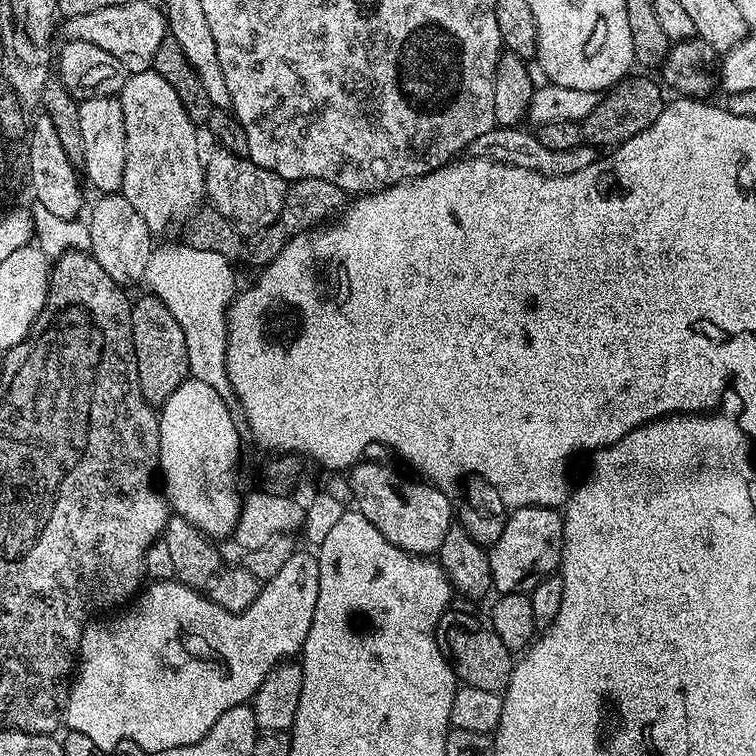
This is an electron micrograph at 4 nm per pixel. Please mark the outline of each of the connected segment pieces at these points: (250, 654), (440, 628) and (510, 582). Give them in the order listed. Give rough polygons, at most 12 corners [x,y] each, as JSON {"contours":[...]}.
{"contours":[[[318,559],[241,612],[175,578],[92,622],[63,723],[206,738],[303,649]],[[444,612],[436,641],[461,685],[498,693],[514,654],[485,621]],[[509,511],[487,549],[493,589],[531,590],[559,569],[564,517]]]}

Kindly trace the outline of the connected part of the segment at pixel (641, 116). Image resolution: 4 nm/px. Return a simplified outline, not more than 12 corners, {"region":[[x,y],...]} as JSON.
{"region":[[629,75],[580,124],[583,143],[611,150],[658,122],[665,89]]}

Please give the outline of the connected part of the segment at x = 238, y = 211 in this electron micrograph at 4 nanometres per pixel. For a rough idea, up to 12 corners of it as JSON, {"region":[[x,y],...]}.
{"region":[[224,147],[207,153],[206,200],[241,237],[267,233],[289,181]]}

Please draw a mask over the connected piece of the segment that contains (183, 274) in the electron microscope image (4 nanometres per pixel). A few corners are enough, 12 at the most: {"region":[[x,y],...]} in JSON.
{"region":[[157,247],[143,287],[178,318],[191,379],[233,399],[233,261]]}

